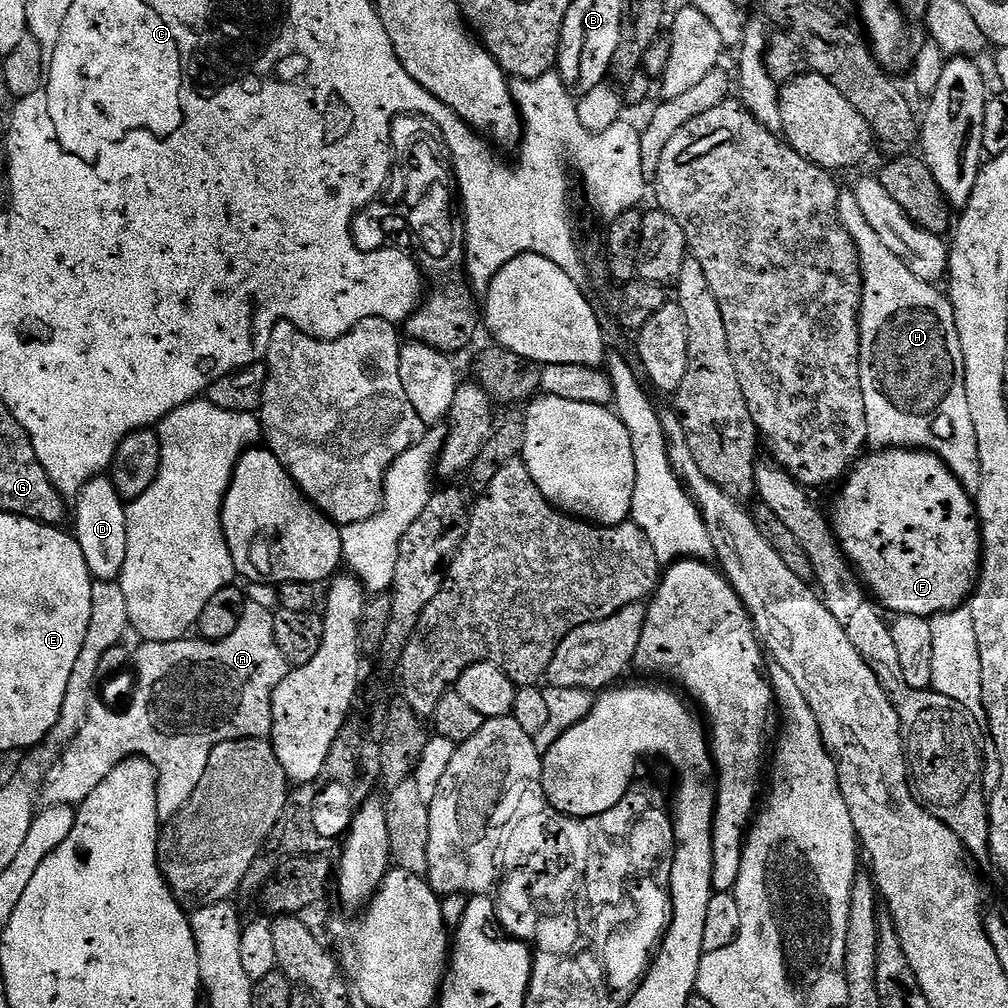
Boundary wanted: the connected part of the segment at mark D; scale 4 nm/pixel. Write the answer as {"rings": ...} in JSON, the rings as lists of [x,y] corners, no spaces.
{"rings":[[[97,478],[86,484],[75,497],[76,529],[74,535],[86,558],[86,566],[96,580],[119,581],[126,562],[126,504],[116,493],[111,479]]]}

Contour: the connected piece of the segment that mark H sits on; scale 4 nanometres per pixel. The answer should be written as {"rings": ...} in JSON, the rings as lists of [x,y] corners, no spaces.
{"rings":[[[841,191],[838,210],[840,211],[842,226],[850,234],[850,238],[860,255],[860,278],[862,281],[862,291],[860,293],[860,385],[862,386],[862,398],[866,406],[868,444],[876,450],[910,448],[933,452],[963,482],[965,488],[975,490],[980,486],[980,458],[976,452],[974,418],[970,418],[970,402],[966,402],[965,362],[962,358],[961,340],[958,338],[952,301],[948,299],[941,289],[939,292],[939,287],[935,283],[919,280],[900,259],[894,254],[890,254],[890,250],[886,250],[886,245],[882,242],[882,238],[878,238],[878,234],[874,234],[874,226],[870,226],[870,222],[866,222],[866,214],[862,214],[862,206],[858,206],[858,198],[855,191]]]}

